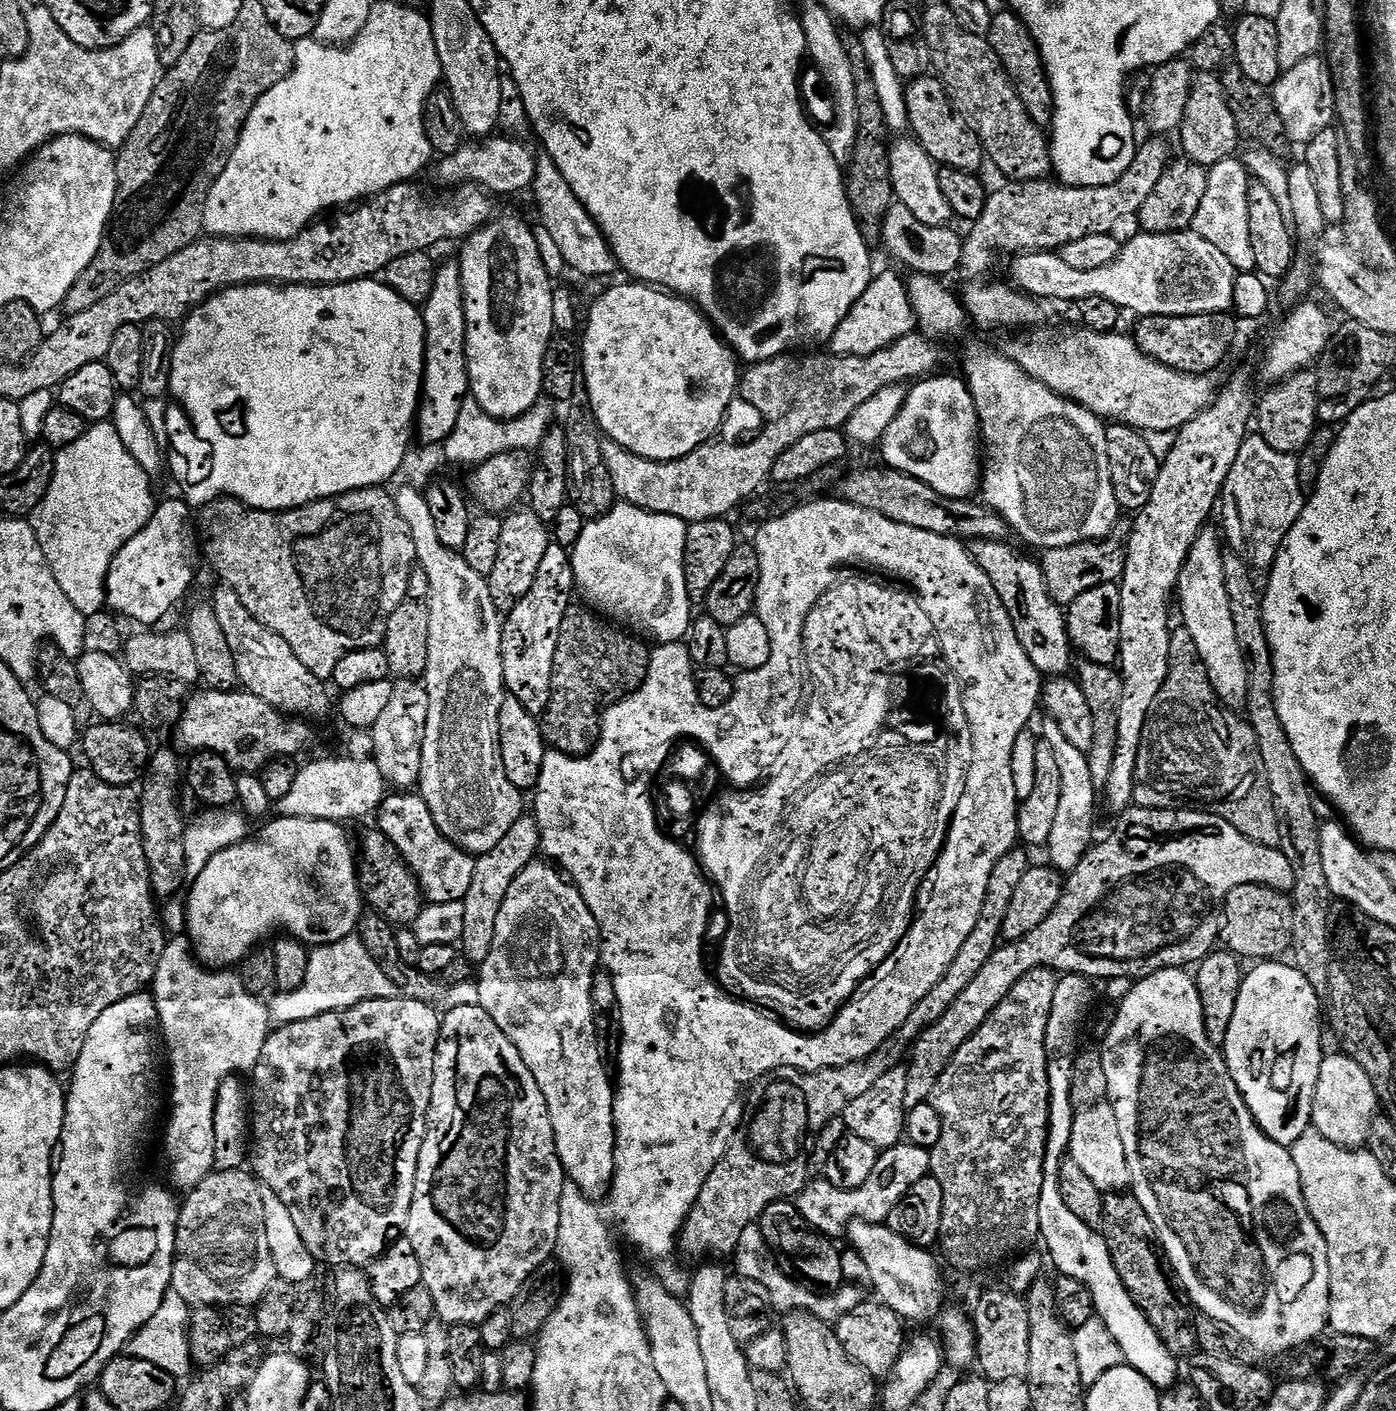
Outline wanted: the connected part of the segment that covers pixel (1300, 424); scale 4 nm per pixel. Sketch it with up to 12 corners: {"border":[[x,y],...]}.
{"border":[[1295,372],[1261,395],[1258,434],[1299,454],[1318,427],[1319,374]]}

